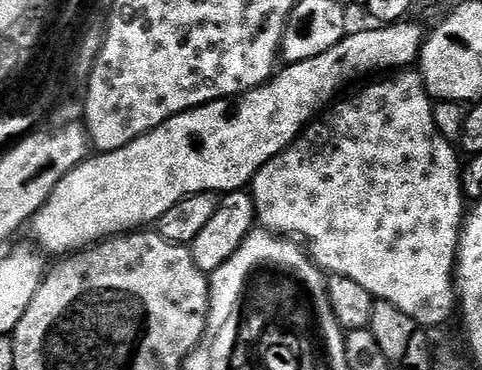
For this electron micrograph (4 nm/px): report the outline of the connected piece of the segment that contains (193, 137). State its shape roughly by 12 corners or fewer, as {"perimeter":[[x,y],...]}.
{"perimeter":[[420,24],[347,34],[267,83],[87,157],[32,220],[54,257],[243,190]]}

